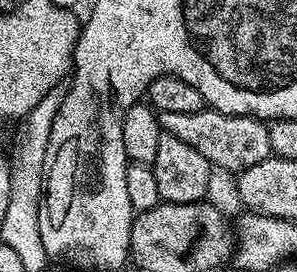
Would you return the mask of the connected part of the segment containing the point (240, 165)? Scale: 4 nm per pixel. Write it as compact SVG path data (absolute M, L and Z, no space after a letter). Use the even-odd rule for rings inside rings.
M205 106L198 114L166 114L161 112L159 118L161 129L164 132L174 134L174 138L179 138L182 142L187 142L194 150L198 150L198 154L202 154L202 158L206 158L206 162L210 162L213 169L216 170L225 168L226 171L232 172L231 174L239 174L250 166L258 166L258 162L262 162L266 157L272 155L268 124L263 120L256 119L255 116L222 114L216 108Z

